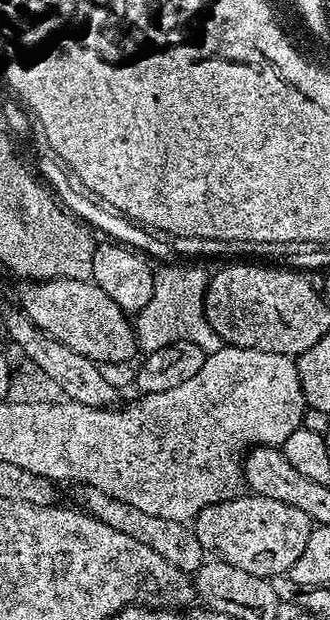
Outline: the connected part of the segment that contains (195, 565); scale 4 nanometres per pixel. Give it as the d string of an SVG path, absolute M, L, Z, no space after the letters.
M87 483L75 486L73 491L73 502L86 514L96 517L96 521L104 521L104 525L112 525L112 529L120 529L120 533L128 533L128 537L136 537L140 545L148 545L148 549L160 553L160 557L176 565L176 569L193 573L199 571L202 564L207 562L208 553L200 545L193 526L180 521L167 521L164 517L152 517L152 513L140 513L140 509L132 509L132 505L113 499L108 493Z

